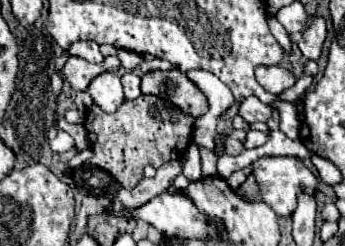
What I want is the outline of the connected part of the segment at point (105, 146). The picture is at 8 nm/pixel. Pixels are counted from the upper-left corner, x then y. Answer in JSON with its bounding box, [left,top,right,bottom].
[84,94,192,190]

